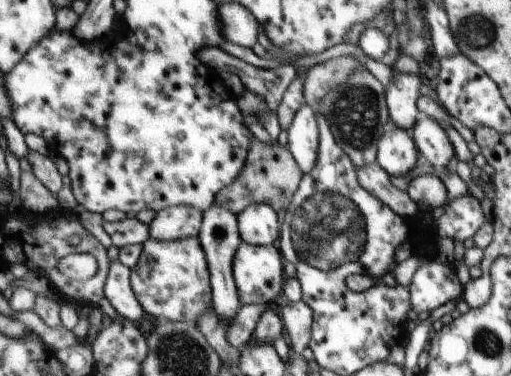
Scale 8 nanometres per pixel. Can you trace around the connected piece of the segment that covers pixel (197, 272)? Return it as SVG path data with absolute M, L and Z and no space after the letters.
M198 237L184 238L183 240L158 241L148 238L143 244L139 262L130 268L131 288L143 307L143 310L158 320L169 320L197 324L199 318L214 310L212 306L211 272L209 271L207 255L203 244Z

